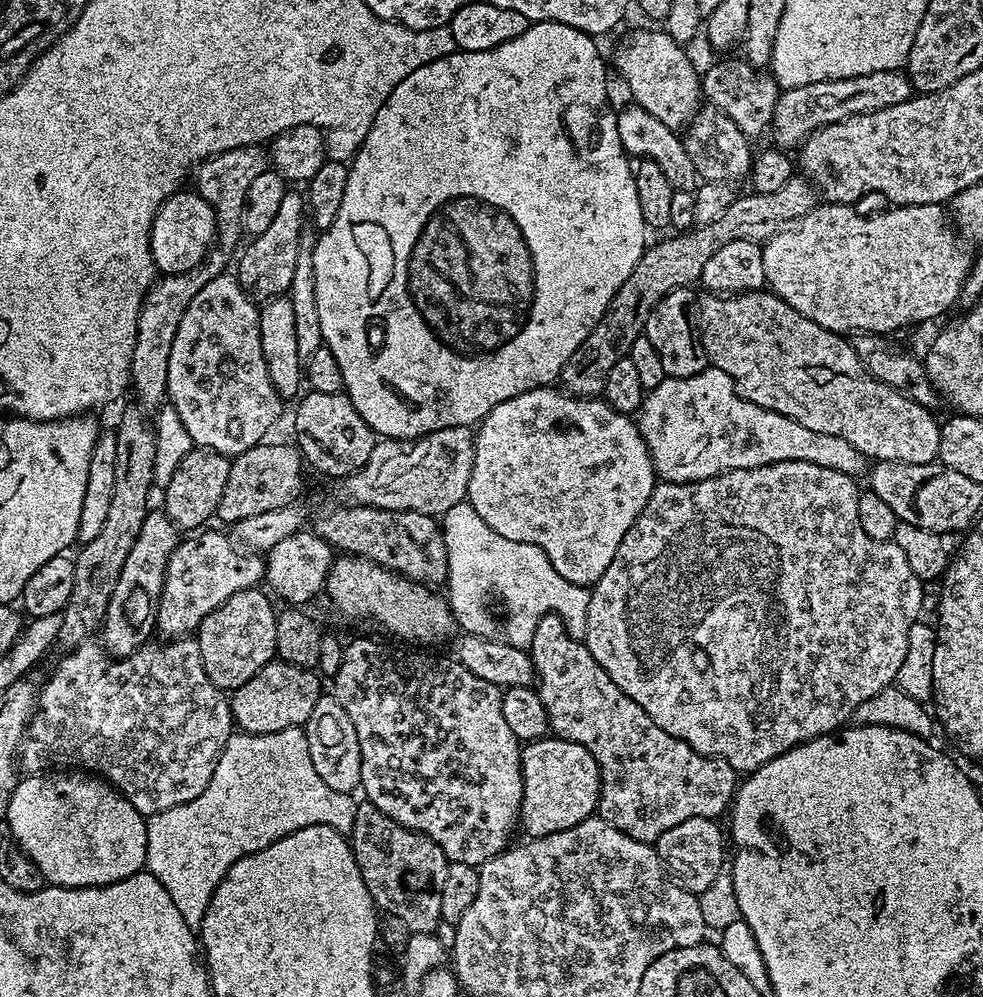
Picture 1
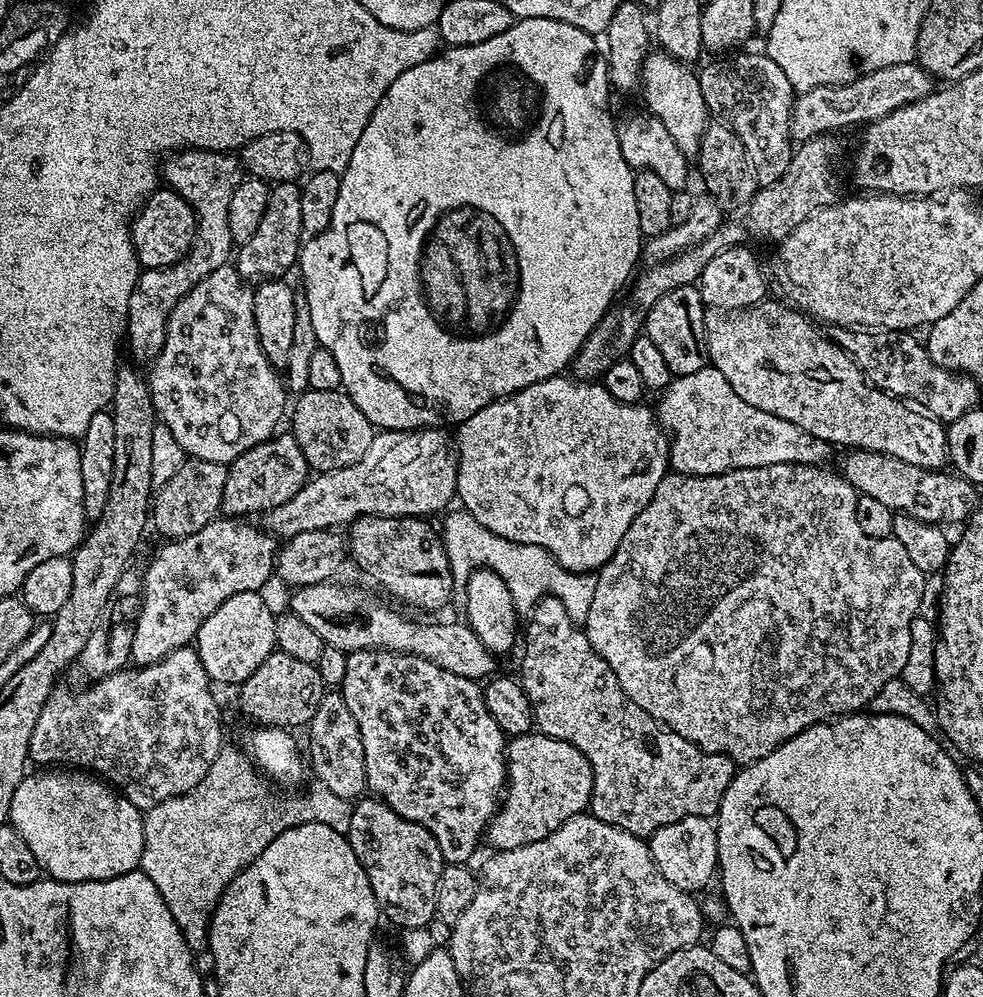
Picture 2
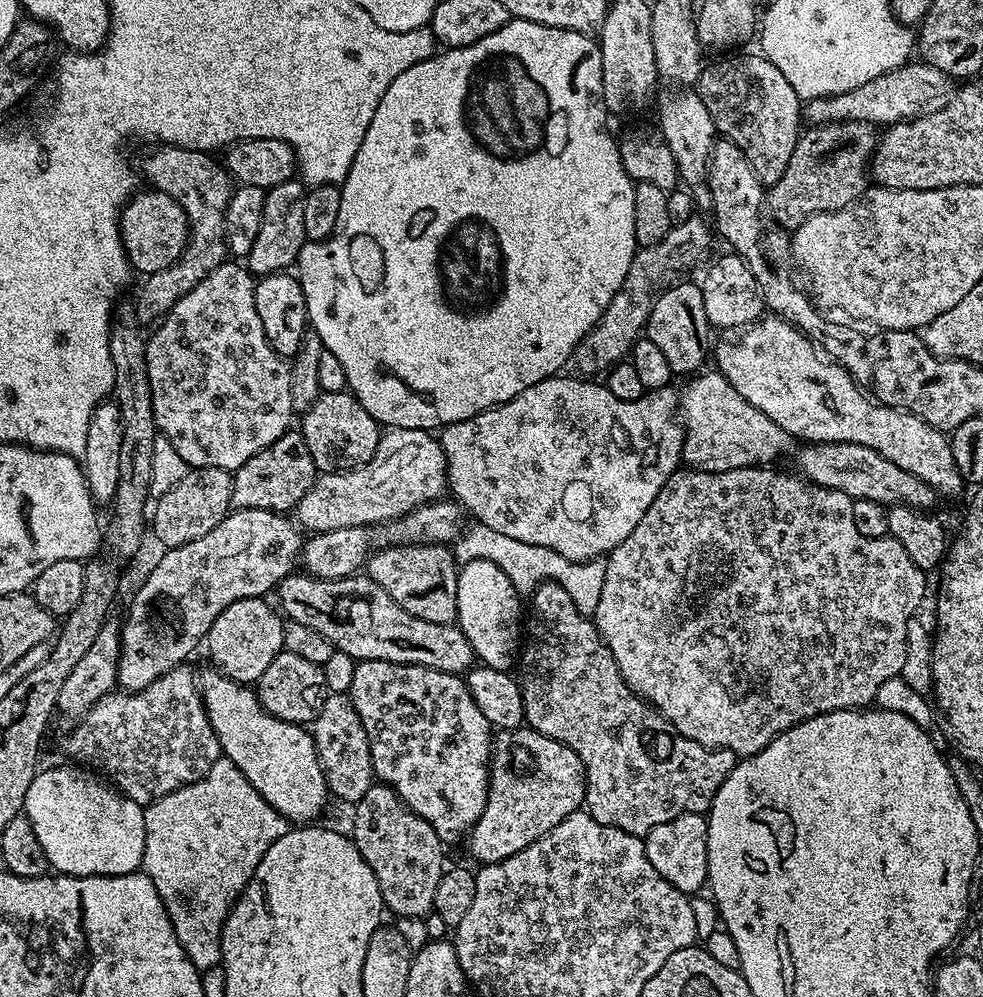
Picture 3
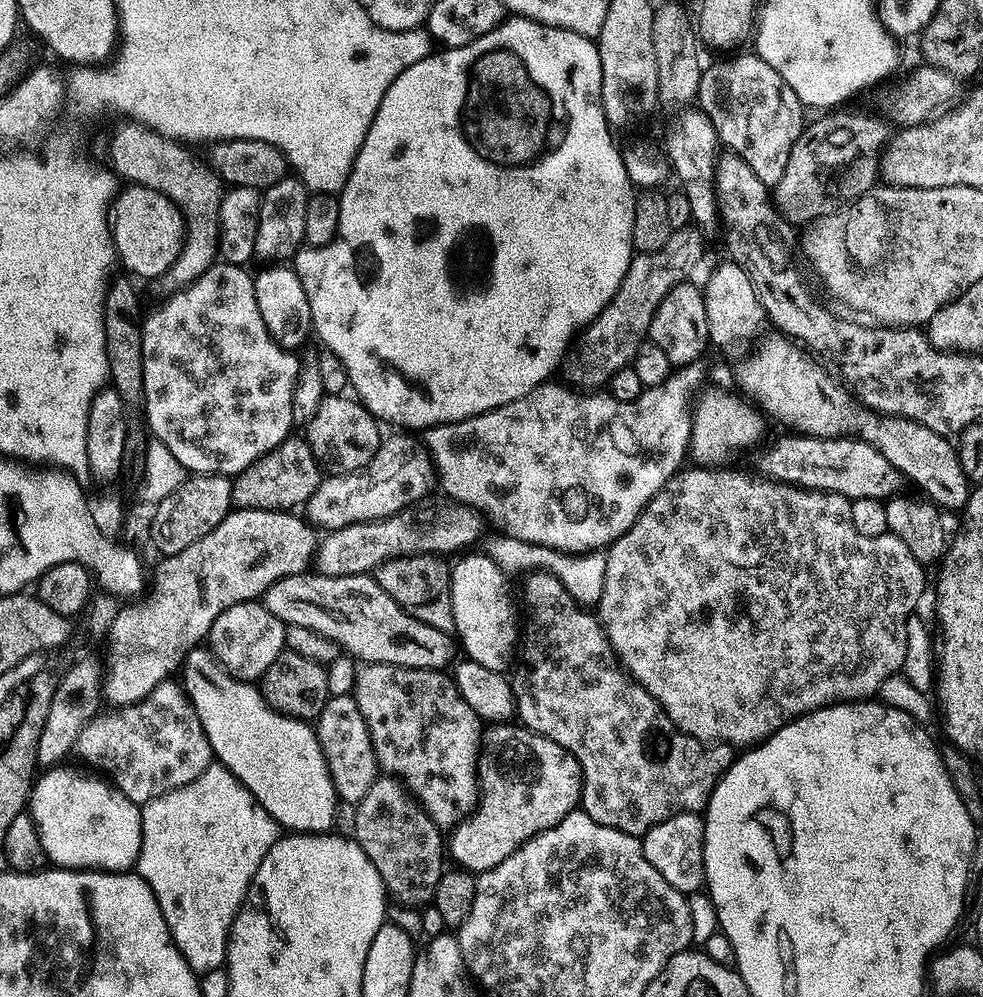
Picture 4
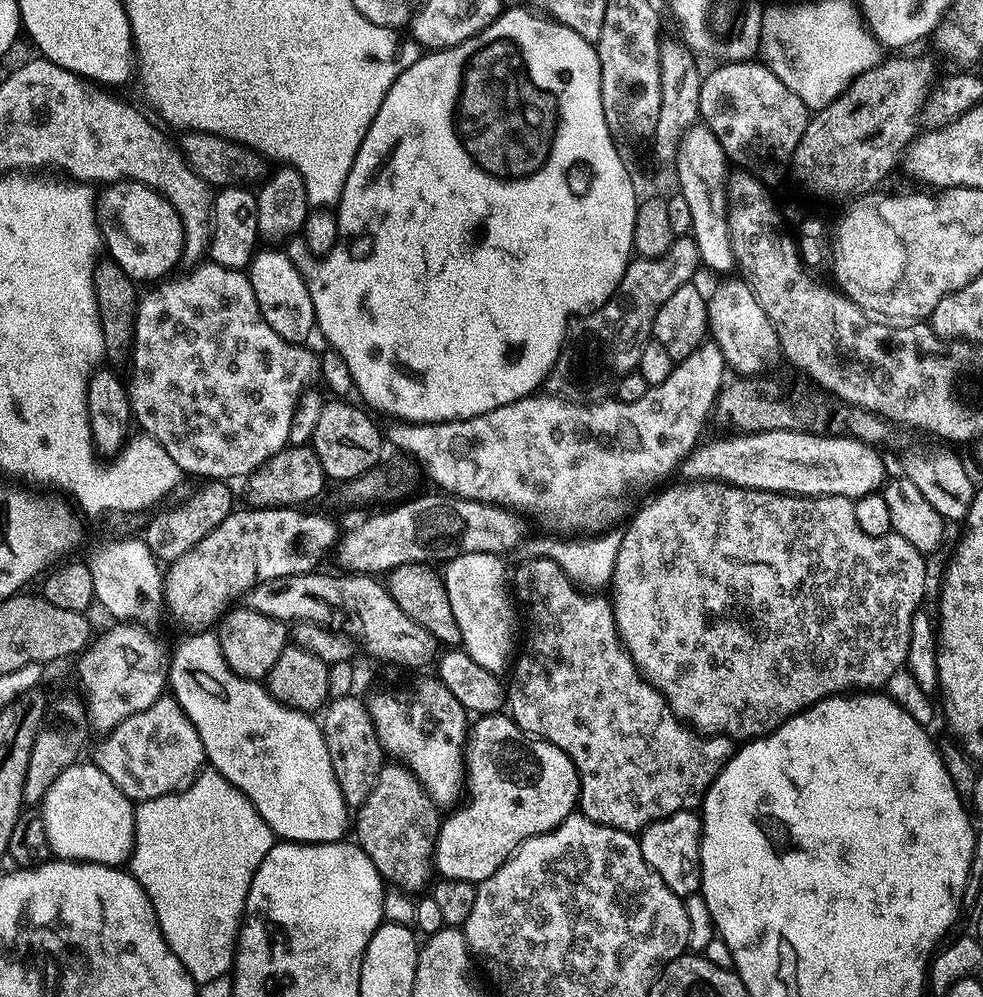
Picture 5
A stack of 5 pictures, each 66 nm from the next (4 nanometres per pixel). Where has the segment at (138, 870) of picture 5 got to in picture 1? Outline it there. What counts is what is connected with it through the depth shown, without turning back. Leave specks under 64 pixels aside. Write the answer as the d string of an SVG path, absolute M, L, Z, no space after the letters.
M303 727L287 728L286 730L278 730L274 734L258 734L257 736L251 736L249 732L233 734L229 736L226 746L214 766L214 774L210 774L210 782L206 786L206 790L202 790L202 794L198 794L198 798L190 798L190 802L182 802L182 806L170 806L170 810L162 810L147 817L147 871L151 872L154 878L158 878L158 882L162 882L162 886L166 886L166 894L170 894L178 914L182 914L182 922L186 922L186 926L190 926L193 930L199 929L202 918L210 906L210 898L214 894L214 890L222 882L222 878L228 873L230 866L234 866L234 862L238 862L258 850L266 850L266 846L278 842L306 826L318 826L321 824L322 826L330 826L336 832L351 833L357 805L357 801L352 799L353 797L349 793L330 790L330 786L326 786L326 782L322 782L321 776L318 775L318 770L314 770L314 762L310 762L310 746L306 742L306 734Z

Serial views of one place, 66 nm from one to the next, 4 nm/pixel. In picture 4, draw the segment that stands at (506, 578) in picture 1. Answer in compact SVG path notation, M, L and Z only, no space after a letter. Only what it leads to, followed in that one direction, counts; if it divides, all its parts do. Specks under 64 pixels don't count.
M507 534L501 536L501 540L494 541L489 548L486 548L486 552L487 555L495 560L496 565L505 574L513 574L512 572L528 574L533 570L552 572L562 582L562 586L566 586L566 590L576 599L577 604L592 606L599 601L604 589L604 583L606 582L606 566L608 562L607 555L603 551L593 550L579 554L574 552L557 552L554 548L547 548L541 544L522 542L518 538Z

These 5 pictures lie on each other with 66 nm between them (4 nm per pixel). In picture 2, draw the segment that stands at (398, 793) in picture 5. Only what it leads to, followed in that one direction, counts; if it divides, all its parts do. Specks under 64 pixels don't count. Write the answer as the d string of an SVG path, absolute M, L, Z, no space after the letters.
M361 798L352 804L350 830L346 835L354 854L358 854L358 862L362 862L362 870L366 870L366 878L370 878L370 890L374 890L376 904L385 921L388 919L390 923L397 924L397 929L403 930L426 928L431 920L437 919L436 891L446 861L430 830L402 818L394 810L390 810L385 800Z

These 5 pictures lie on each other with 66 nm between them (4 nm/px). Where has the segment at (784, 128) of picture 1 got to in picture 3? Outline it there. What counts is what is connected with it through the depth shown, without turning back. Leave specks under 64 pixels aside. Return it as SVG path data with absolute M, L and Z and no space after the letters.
M912 60L886 74L872 78L865 85L848 90L846 94L820 97L807 101L802 108L805 121L812 126L834 121L865 121L873 126L891 126L912 119L924 109L935 105L948 90L950 78L923 60Z

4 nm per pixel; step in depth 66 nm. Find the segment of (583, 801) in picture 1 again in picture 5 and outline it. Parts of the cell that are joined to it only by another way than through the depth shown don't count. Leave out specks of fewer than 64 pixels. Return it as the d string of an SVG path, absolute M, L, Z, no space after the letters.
M484 714L477 720L480 721L478 721L477 724L475 721L468 729L463 751L463 767L466 769L466 794L468 790L468 801L466 801L457 812L452 812L449 816L445 815L443 817L440 833L436 835L434 868L437 873L440 871L439 875L445 880L470 880L479 882L486 878L490 878L508 861L509 856L511 856L524 841L534 838L535 836L540 836L544 832L552 831L552 829L558 827L567 816L573 815L574 809L577 807L580 799L580 780L577 778L576 768L564 752L558 750L558 748L550 742L546 742L539 738L533 738L529 736L528 733L523 732L523 730L512 721L511 715Z

